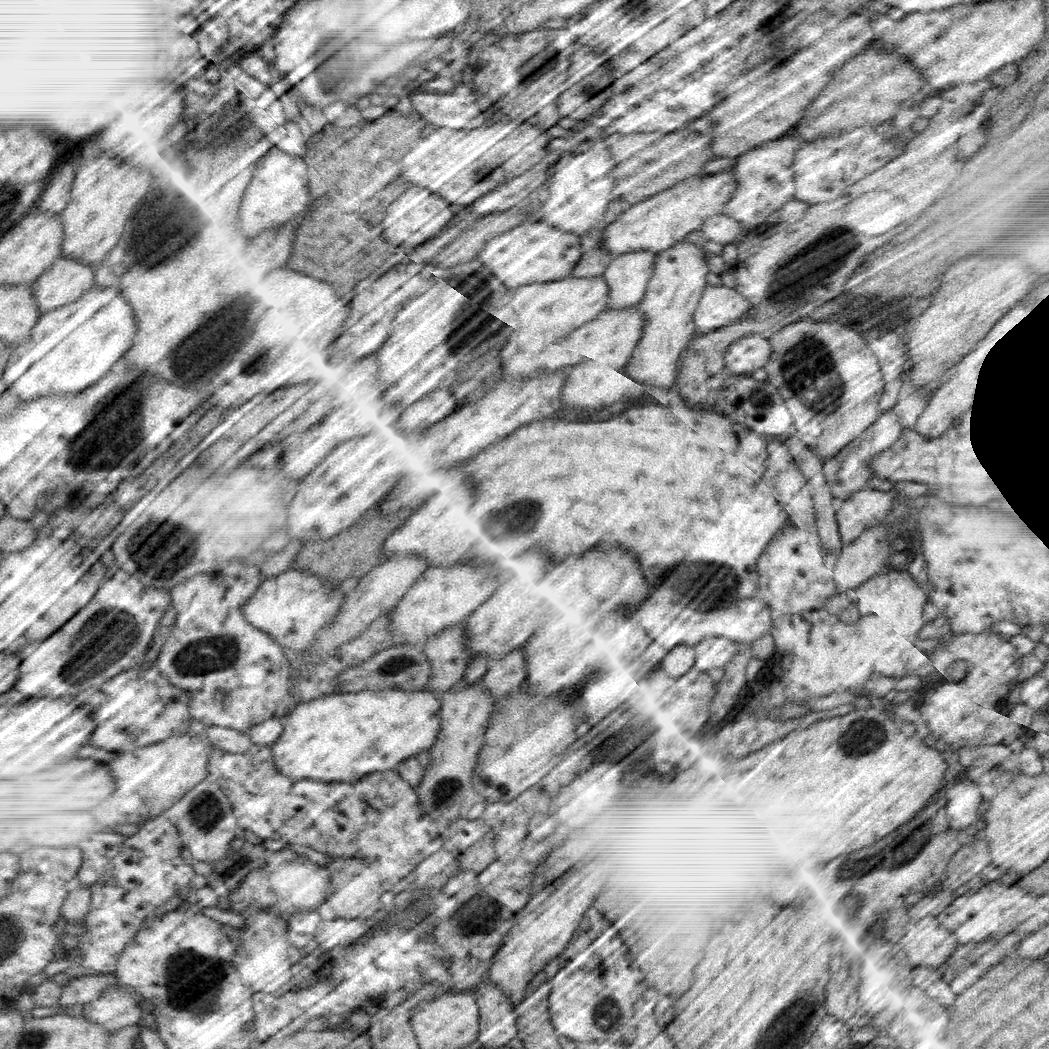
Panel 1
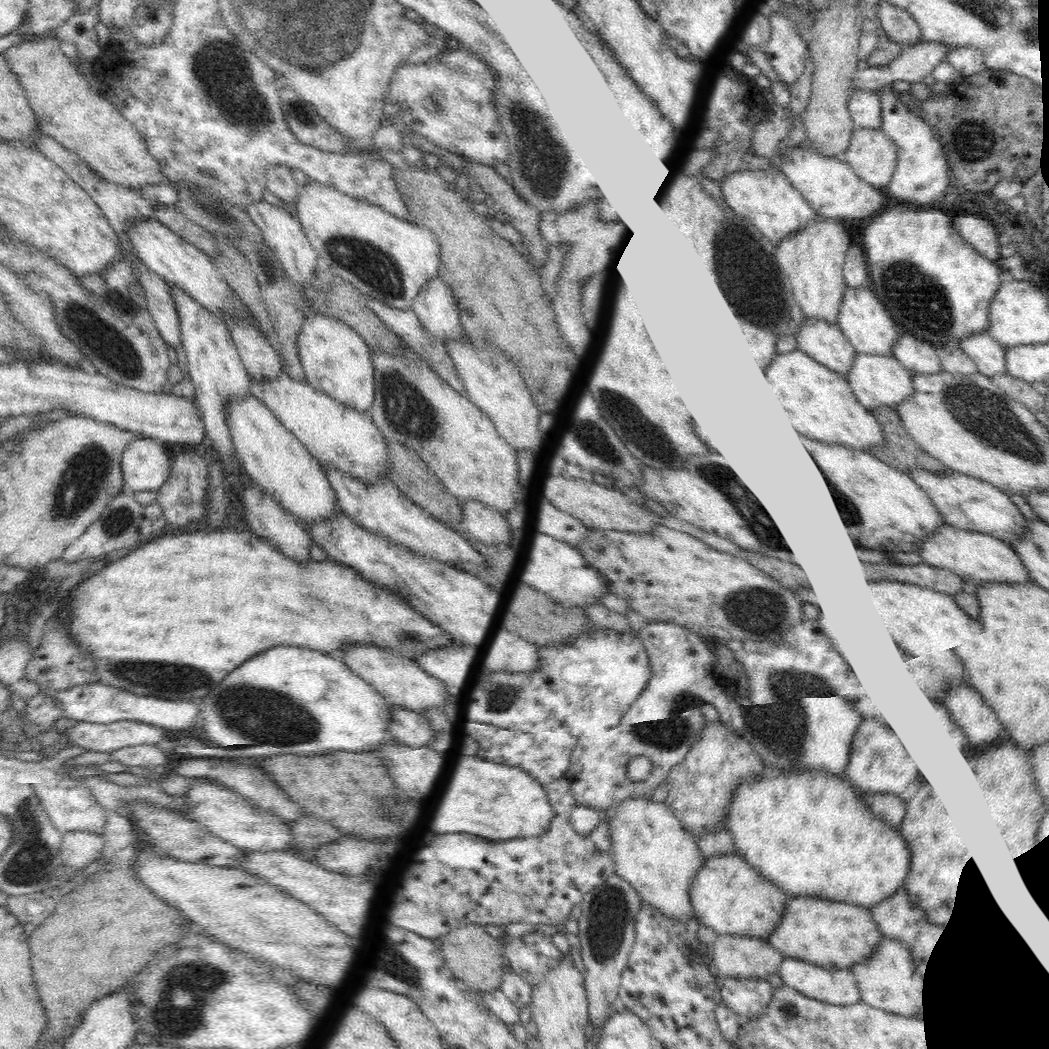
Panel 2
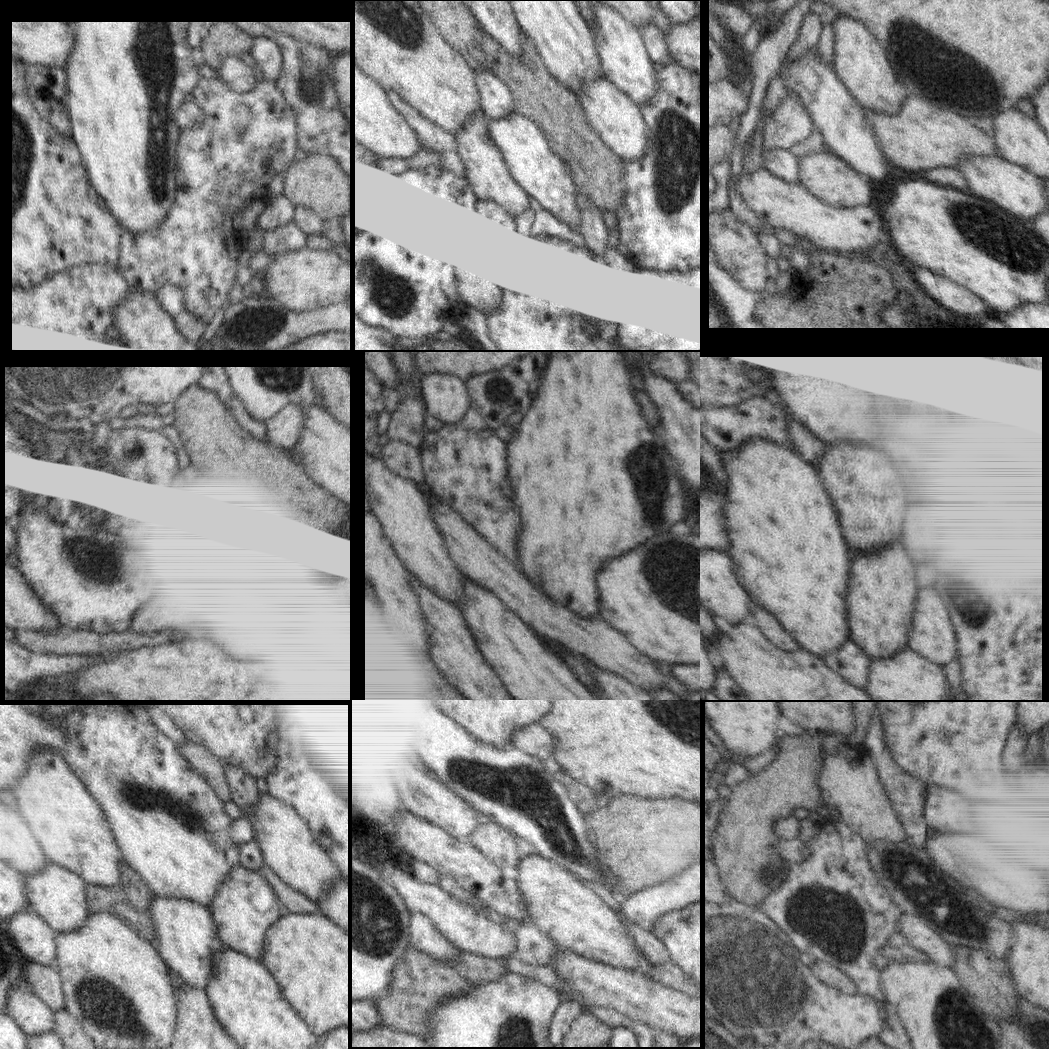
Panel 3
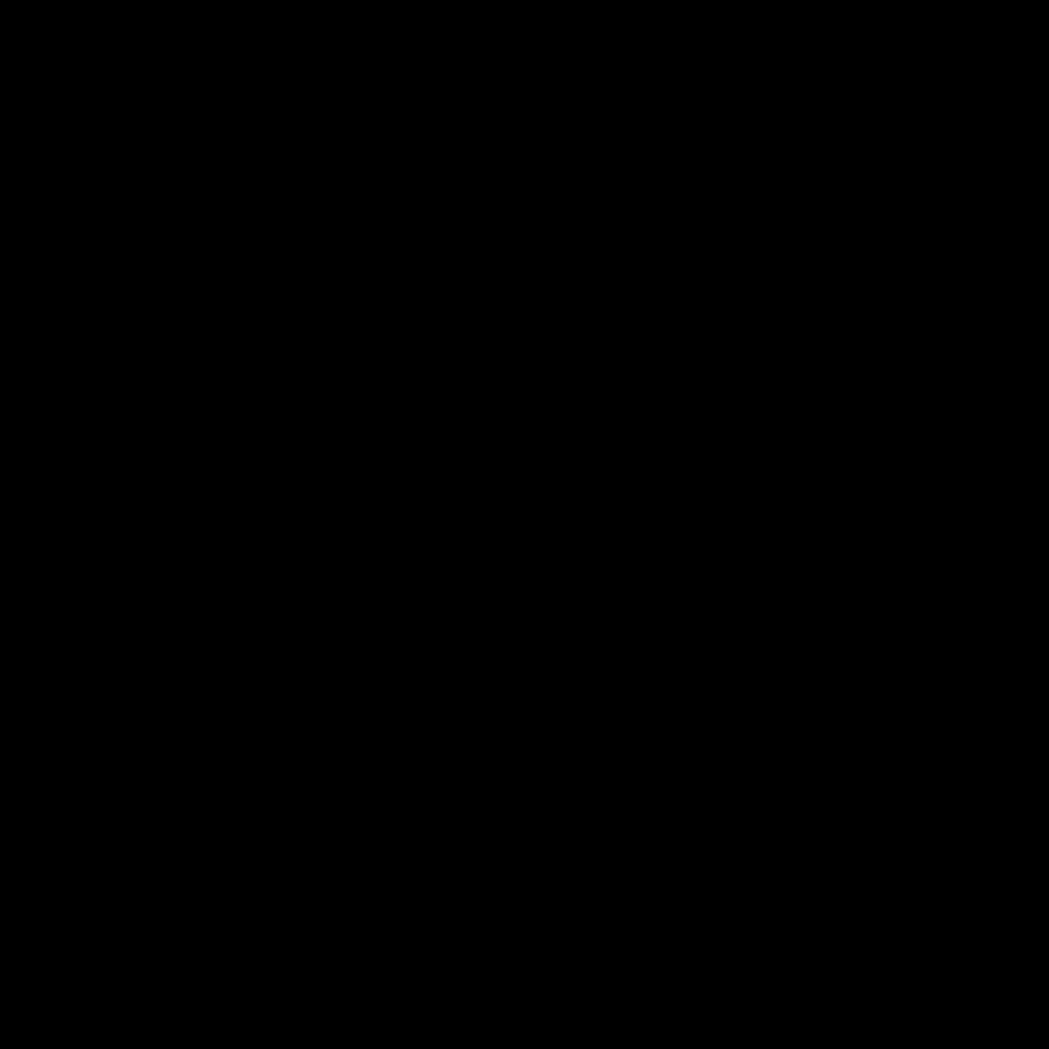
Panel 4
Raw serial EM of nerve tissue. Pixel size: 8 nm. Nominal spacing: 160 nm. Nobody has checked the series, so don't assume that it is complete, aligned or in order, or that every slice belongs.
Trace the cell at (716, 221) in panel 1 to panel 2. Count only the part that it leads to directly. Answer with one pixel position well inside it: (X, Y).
(38, 205)

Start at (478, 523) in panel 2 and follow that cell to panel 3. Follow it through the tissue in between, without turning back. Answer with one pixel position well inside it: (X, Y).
(495, 98)

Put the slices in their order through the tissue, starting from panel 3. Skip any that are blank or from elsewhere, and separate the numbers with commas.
3, 2, 1

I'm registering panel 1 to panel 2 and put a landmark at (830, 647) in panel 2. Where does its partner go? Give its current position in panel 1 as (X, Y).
(101, 579)

